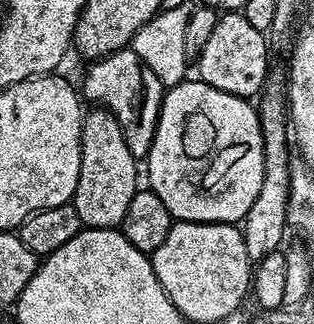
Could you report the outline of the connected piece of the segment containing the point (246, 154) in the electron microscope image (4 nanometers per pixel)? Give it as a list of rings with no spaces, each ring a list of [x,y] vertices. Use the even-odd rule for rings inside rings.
[[[186,80],[180,82],[178,86],[168,87],[164,91],[161,100],[161,115],[157,121],[155,128],[155,136],[153,143],[149,149],[147,165],[149,165],[149,182],[148,189],[155,192],[155,196],[159,196],[159,200],[163,200],[163,204],[167,204],[167,212],[174,220],[178,222],[228,222],[237,224],[247,216],[247,212],[251,209],[251,204],[255,202],[255,198],[259,196],[259,190],[263,185],[263,164],[264,164],[264,140],[261,135],[260,120],[258,111],[255,109],[254,103],[248,98],[240,98],[239,96],[231,96],[227,92],[219,92],[219,88],[211,88],[211,84],[200,80]]]

